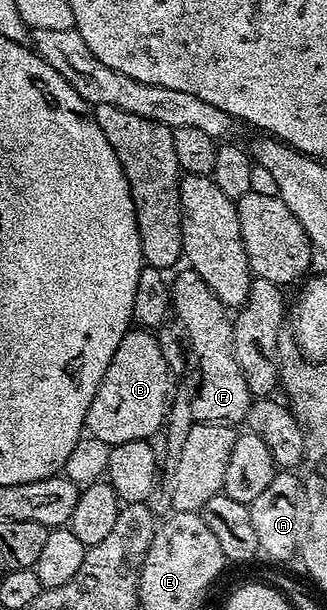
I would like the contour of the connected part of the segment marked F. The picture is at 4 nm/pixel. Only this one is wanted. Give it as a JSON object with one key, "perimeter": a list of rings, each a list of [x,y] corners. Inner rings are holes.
{"perimeter":[[[188,268],[181,269],[171,278],[171,310],[176,321],[189,330],[191,348],[195,348],[201,373],[201,383],[197,385],[197,391],[191,400],[193,421],[197,424],[244,423],[251,395],[247,380],[243,380],[243,368],[239,368],[239,360],[235,360],[230,311],[221,303],[219,296],[215,296],[215,292],[207,288],[207,280],[203,280],[203,276]]]}

